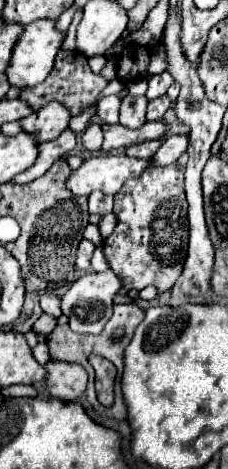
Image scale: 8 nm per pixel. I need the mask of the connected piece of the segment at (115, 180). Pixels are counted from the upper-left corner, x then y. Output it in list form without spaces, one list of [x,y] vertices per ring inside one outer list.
[[[99,155],[87,157],[77,171],[67,179],[67,189],[73,195],[89,195],[95,189],[115,195],[131,177],[139,177],[149,167],[149,159],[135,159],[127,155]]]

